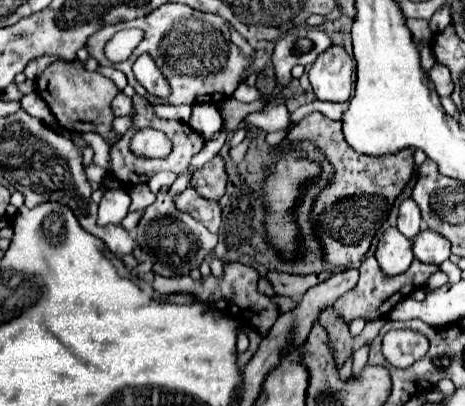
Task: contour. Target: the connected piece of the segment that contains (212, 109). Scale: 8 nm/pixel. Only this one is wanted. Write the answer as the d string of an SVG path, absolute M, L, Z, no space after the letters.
M194 104L190 126L200 132L204 140L212 140L212 136L222 128L222 116L216 104Z

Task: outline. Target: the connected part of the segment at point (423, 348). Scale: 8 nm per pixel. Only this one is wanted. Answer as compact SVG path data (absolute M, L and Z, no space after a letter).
M410 328L390 330L382 340L383 355L396 368L408 368L420 360L428 352L428 346L428 338Z

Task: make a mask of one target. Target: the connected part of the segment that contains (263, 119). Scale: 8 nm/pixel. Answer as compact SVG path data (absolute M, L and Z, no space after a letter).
M272 104L272 106L266 106L260 112L248 114L244 118L244 122L258 126L264 132L276 132L276 130L284 130L290 124L290 114L288 114L284 104Z

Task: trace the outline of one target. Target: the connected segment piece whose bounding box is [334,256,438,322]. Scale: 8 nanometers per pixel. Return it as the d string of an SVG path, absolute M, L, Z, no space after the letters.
M374 256L362 260L362 266L360 266L360 280L356 284L356 288L352 288L350 292L346 292L344 296L340 296L340 300L336 300L334 308L336 312L344 318L344 322L350 322L352 318L364 318L364 320L372 320L372 318L382 318L382 316L388 316L388 312L400 302L404 300L406 296L410 296L410 292L418 290L418 288L424 288L428 278L438 270L438 266L430 266L430 264L424 264L420 260L414 258L414 262L410 264L410 268L398 276L386 276L380 266L378 266L378 260Z

